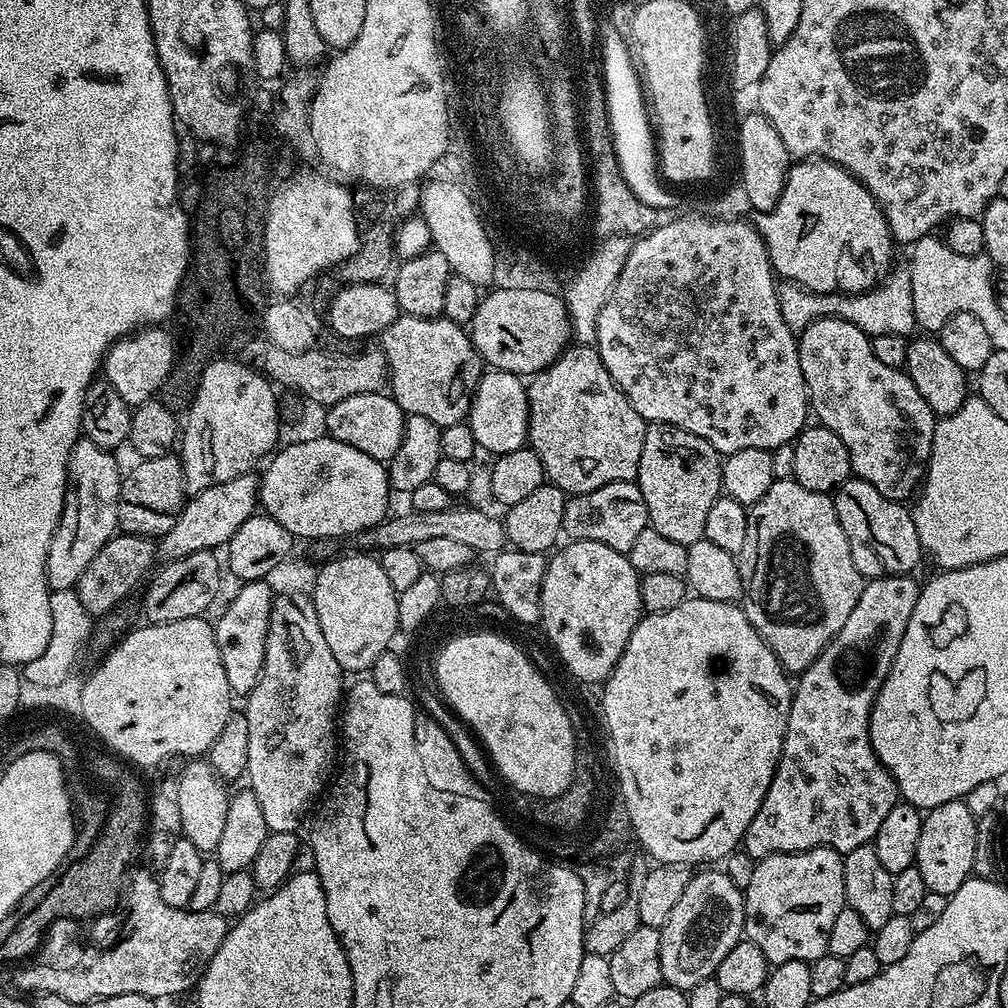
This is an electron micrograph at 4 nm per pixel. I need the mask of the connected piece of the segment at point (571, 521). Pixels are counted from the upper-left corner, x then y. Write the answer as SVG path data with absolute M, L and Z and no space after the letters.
M631 480L610 482L606 486L598 486L598 490L578 492L569 495L564 501L562 532L569 541L602 542L627 554L638 539L638 534L642 534L642 530L647 527L648 511L642 490Z

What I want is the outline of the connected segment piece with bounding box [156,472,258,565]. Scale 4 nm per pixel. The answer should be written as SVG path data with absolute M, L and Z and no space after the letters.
M252 472L195 493L185 503L184 509L176 515L174 526L170 526L168 533L156 540L157 561L166 565L178 558L186 558L186 554L223 549L234 530L238 530L238 526L242 526L246 518L253 516L257 508L258 480Z

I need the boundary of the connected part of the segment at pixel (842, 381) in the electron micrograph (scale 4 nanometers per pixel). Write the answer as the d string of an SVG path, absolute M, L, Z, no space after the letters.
M820 316L810 322L799 333L798 343L798 358L804 384L808 387L811 411L823 427L842 438L842 446L846 446L850 454L855 479L870 482L870 486L886 498L907 501L907 496L921 487L926 475L938 419L930 406L926 406L926 398L918 394L918 386L914 386L907 371L882 363L874 354L868 333L839 316Z

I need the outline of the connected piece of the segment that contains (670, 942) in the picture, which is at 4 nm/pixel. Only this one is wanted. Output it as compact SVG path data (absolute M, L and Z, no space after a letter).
M700 870L682 890L670 918L660 929L662 942L663 983L685 990L698 982L711 980L718 970L718 962L734 950L744 936L744 893L731 881L724 870Z

